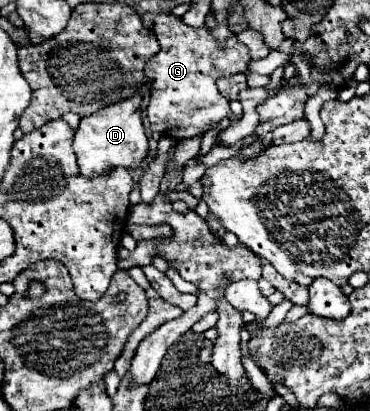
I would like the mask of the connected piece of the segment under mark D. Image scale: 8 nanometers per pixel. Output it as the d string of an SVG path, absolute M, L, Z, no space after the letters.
M133 95L117 105L109 105L89 117L83 117L75 131L73 149L83 177L99 177L117 167L139 167L147 157L147 137L141 123L141 95Z

